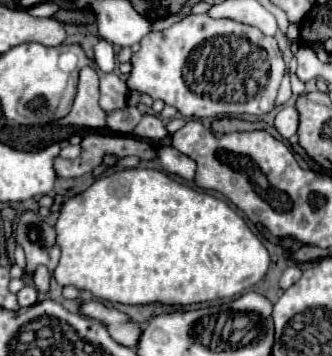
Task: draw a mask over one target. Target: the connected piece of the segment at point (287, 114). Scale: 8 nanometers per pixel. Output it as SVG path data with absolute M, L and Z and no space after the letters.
M286 106L286 108L282 108L282 110L276 114L274 126L276 126L276 130L282 134L282 138L288 140L290 136L294 136L294 134L298 132L298 122L300 122L298 110Z

